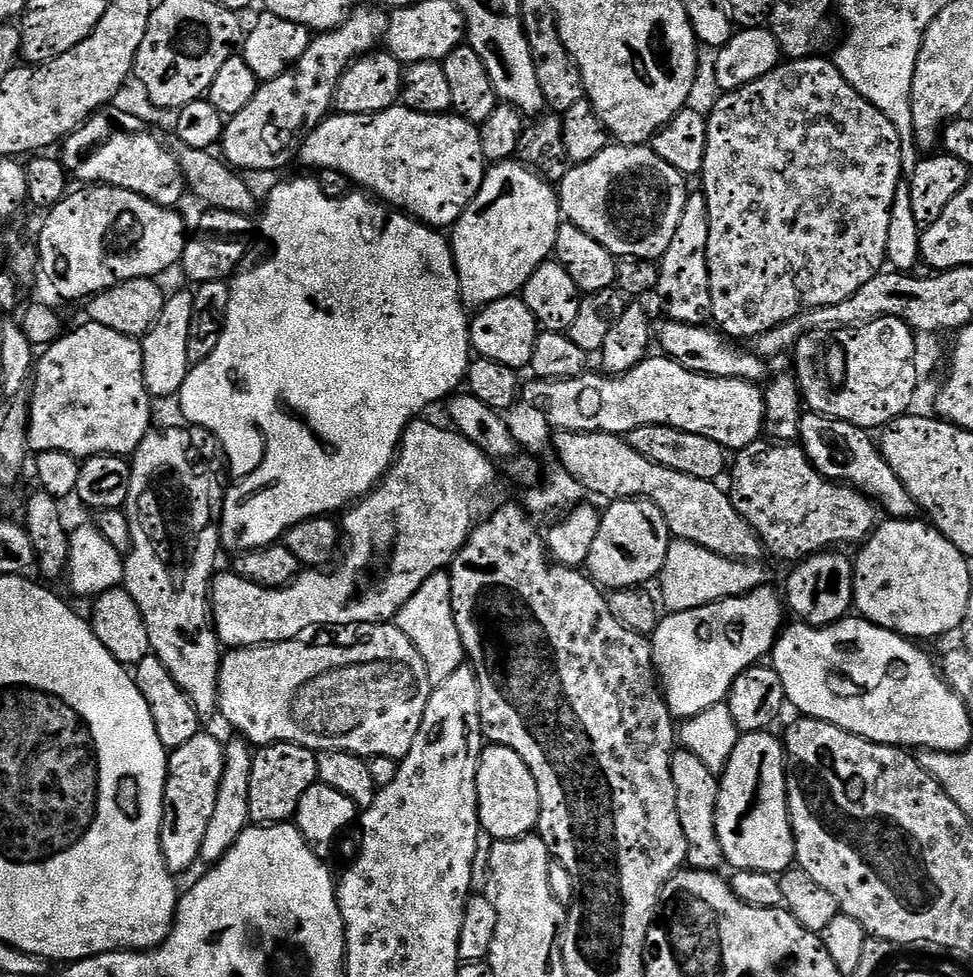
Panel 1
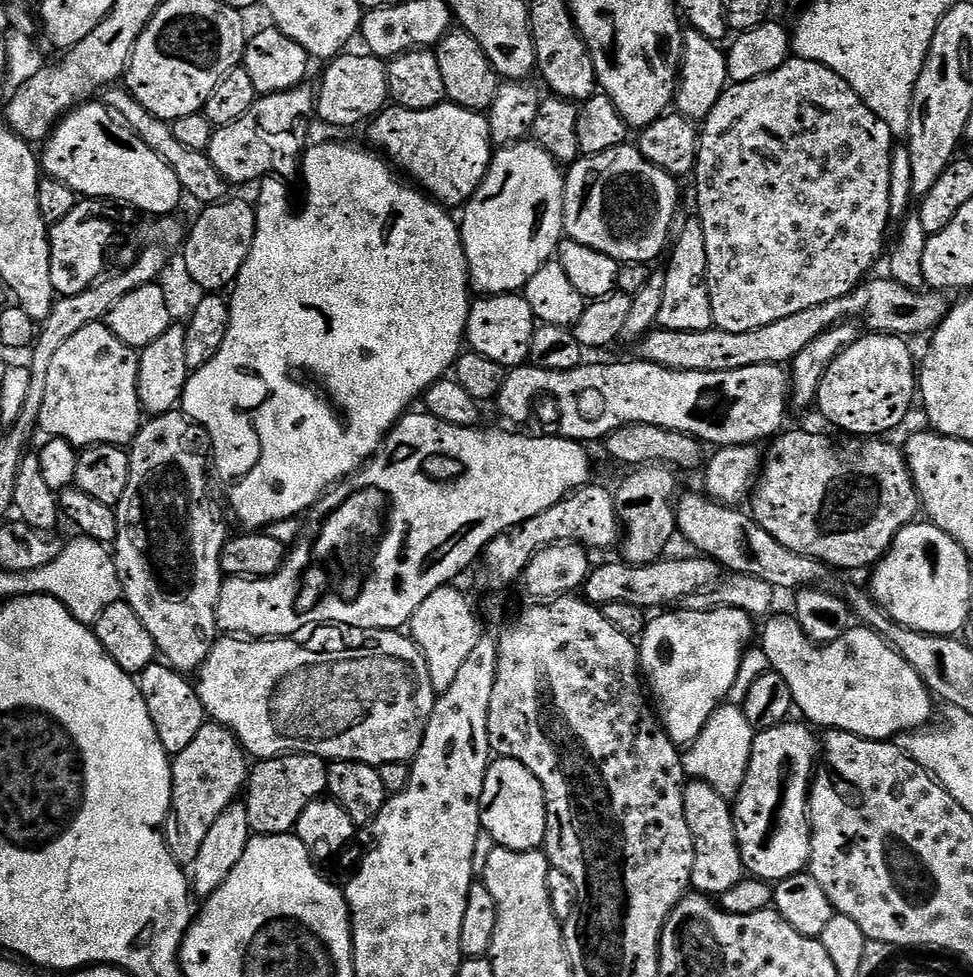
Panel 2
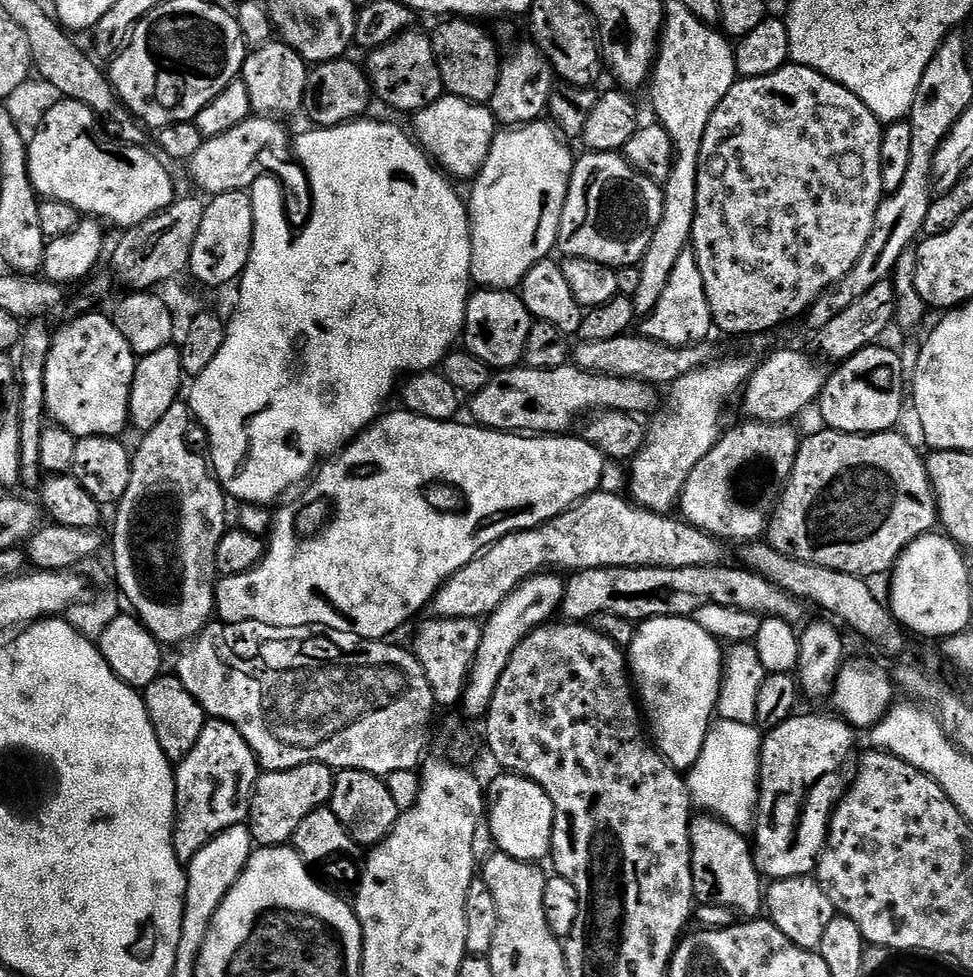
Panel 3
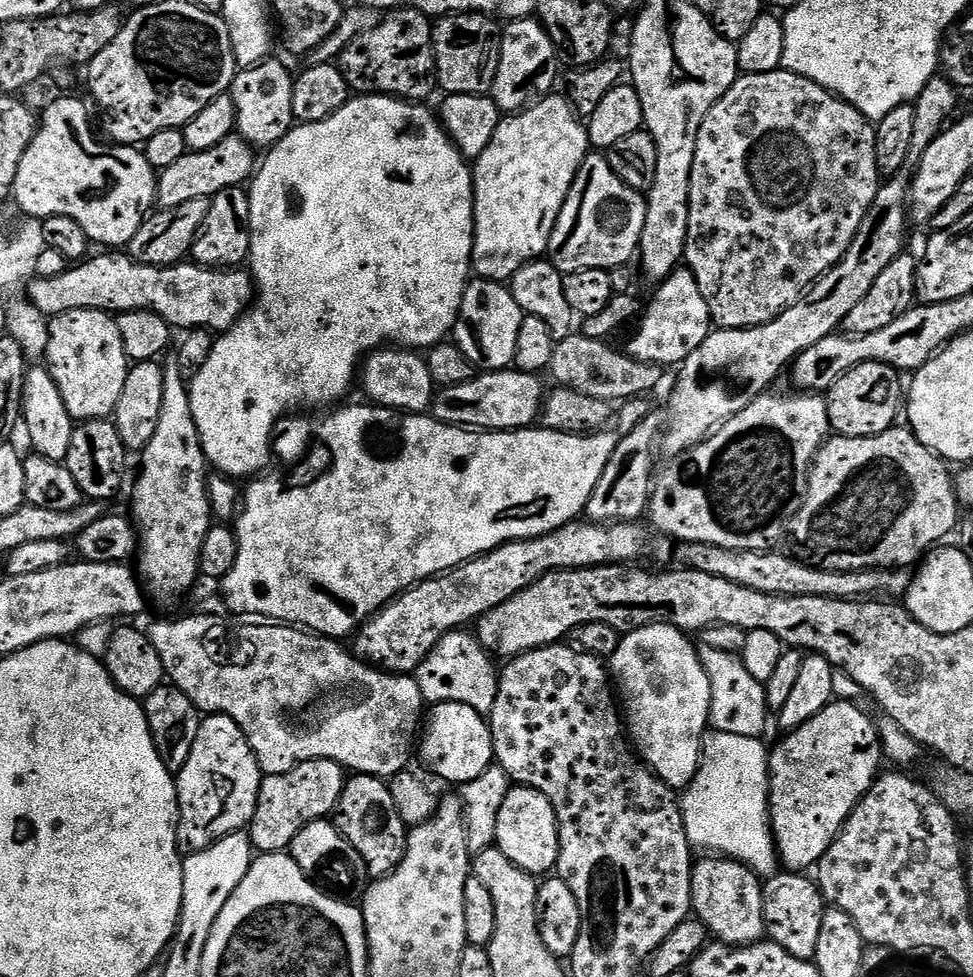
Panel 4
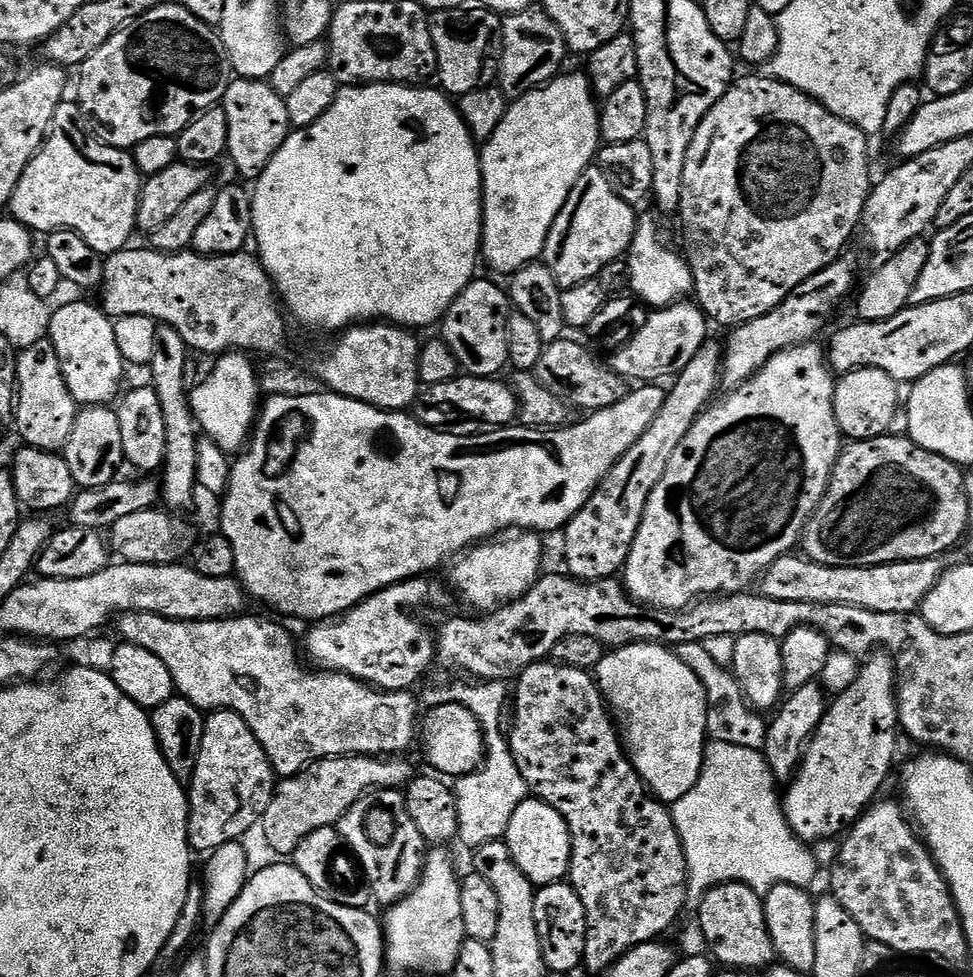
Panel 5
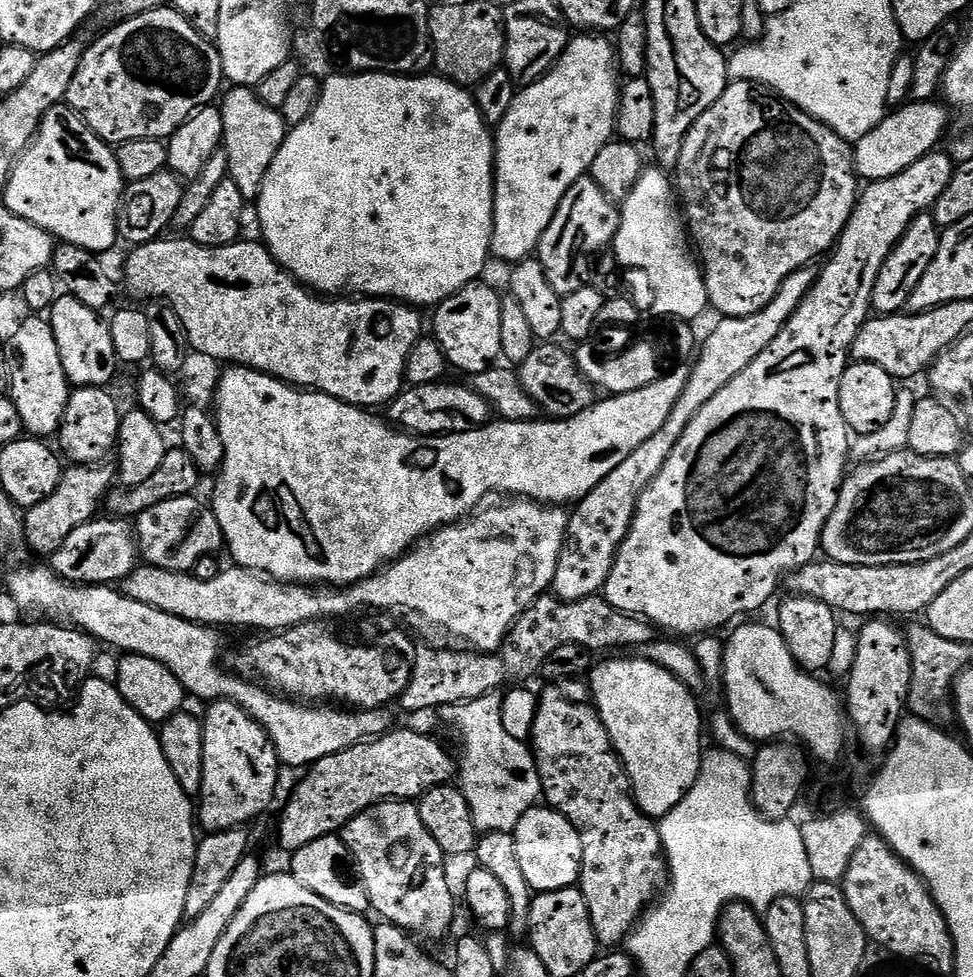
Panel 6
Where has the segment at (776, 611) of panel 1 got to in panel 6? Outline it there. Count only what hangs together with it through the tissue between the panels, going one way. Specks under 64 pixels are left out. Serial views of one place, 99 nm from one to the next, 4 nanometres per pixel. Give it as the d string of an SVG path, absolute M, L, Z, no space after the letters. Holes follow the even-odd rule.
M604 660L590 672L591 703L624 763L634 799L646 815L669 816L700 776L700 704L691 688L649 660Z

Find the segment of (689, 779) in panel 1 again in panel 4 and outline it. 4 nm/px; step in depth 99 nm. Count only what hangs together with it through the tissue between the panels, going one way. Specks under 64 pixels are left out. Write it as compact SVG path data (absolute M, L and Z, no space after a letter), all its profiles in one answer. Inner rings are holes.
M715 854L700 859L695 861L692 869L692 912L695 919L703 921L713 941L731 944L733 948L759 944L766 936L761 877L740 860L730 860Z

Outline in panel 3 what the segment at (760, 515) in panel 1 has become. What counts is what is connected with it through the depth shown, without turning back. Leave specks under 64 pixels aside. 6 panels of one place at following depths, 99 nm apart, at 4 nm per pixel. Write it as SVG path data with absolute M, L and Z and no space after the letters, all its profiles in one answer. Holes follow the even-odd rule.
M823 430L804 436L784 493L768 521L767 543L795 560L842 570L865 578L891 573L896 560L920 536L937 527L936 495L928 477L925 457L900 433L875 432L869 436Z

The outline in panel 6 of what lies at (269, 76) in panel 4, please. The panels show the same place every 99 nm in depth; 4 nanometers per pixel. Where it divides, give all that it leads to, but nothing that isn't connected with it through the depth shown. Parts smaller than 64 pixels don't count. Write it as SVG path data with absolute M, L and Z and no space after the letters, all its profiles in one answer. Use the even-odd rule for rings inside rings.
M248 86L229 87L223 93L218 107L222 114L224 130L222 151L228 155L228 175L234 186L242 190L245 201L255 201L262 190L262 182L290 129L284 123L280 109L266 106L266 102L262 102L262 98L258 98L255 90Z

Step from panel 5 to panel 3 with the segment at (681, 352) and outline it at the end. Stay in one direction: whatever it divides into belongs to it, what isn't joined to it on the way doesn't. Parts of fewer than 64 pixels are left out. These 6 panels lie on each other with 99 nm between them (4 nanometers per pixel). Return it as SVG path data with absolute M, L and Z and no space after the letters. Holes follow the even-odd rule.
M691 250L683 252L678 258L674 270L670 274L670 282L666 282L666 290L662 298L658 298L658 306L648 316L643 317L643 335L652 340L660 340L670 346L686 346L702 344L714 332L710 302L706 302L706 286L702 282L702 270L698 270L696 256Z

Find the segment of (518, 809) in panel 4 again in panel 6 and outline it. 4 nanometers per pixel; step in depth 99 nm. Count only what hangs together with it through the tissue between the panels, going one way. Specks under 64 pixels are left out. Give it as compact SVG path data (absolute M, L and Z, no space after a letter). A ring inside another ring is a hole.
M547 806L534 807L522 814L522 822L518 822L514 835L518 863L522 866L522 874L526 874L526 882L533 893L570 888L579 881L584 853L582 838L580 832L574 830L572 823L561 812Z

